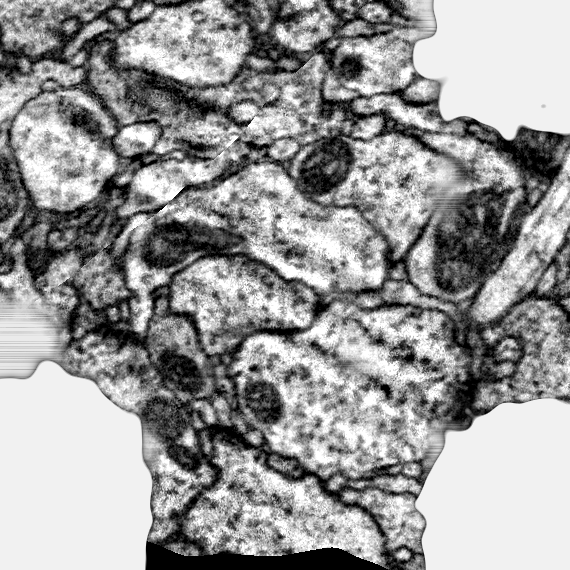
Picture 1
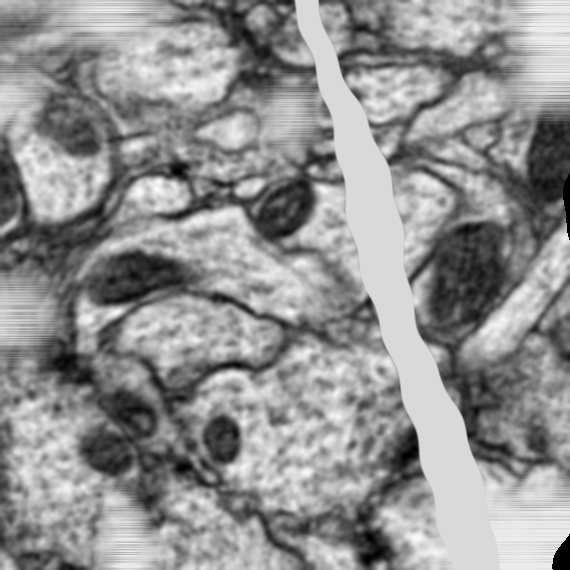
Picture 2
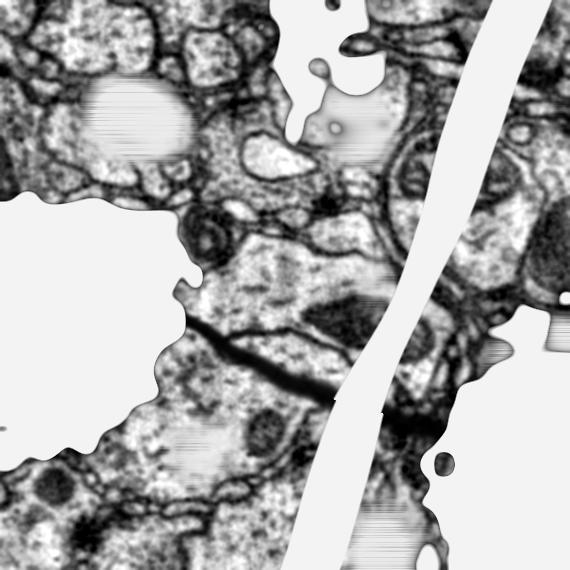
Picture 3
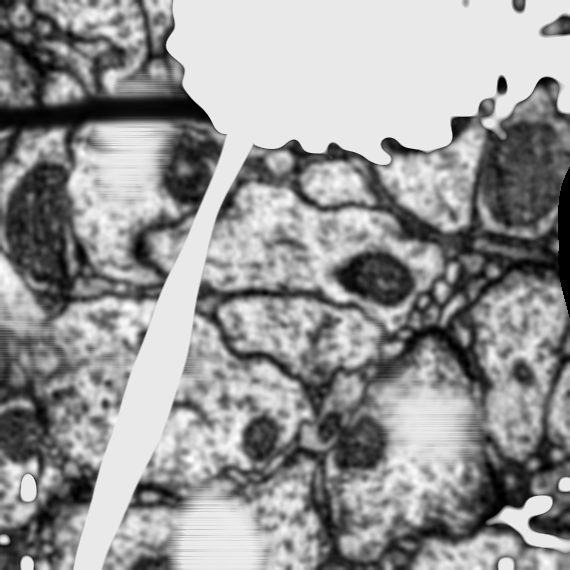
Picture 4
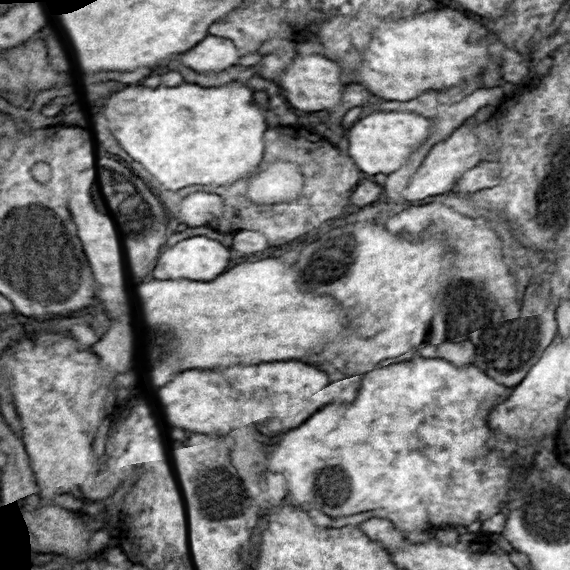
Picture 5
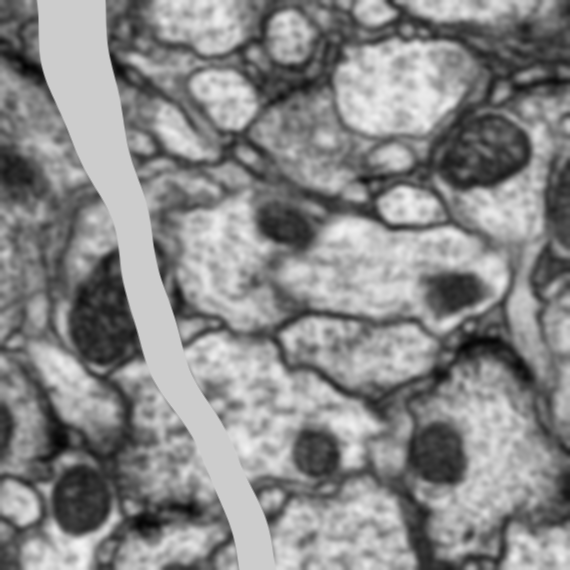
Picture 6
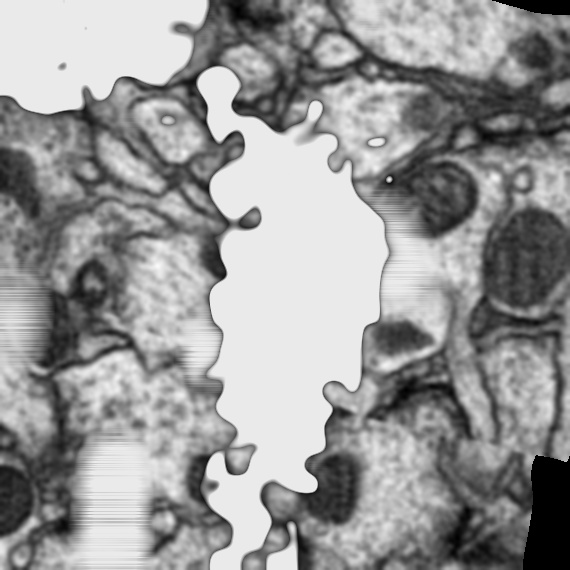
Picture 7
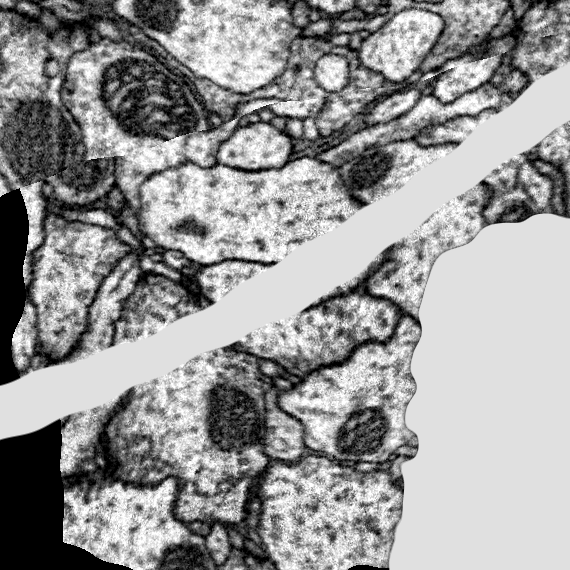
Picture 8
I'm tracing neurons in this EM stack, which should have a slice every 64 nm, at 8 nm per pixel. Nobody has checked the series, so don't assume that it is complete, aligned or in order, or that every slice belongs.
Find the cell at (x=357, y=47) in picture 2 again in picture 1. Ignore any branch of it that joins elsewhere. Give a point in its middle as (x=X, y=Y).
(x=375, y=11)

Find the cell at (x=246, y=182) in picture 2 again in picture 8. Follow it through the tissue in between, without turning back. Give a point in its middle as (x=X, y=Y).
(x=522, y=199)

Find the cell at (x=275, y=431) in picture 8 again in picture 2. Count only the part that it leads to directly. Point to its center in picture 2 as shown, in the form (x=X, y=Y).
(x=128, y=390)

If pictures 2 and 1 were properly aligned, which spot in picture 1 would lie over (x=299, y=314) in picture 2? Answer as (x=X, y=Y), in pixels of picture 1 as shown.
(x=329, y=276)

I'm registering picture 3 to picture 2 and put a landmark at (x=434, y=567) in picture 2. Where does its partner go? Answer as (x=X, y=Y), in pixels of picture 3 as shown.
(x=32, y=554)

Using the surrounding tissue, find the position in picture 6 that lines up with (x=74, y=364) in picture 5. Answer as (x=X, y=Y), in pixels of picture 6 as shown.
(x=560, y=322)

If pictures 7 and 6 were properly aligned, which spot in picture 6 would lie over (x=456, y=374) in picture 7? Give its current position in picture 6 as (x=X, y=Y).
(x=514, y=326)

